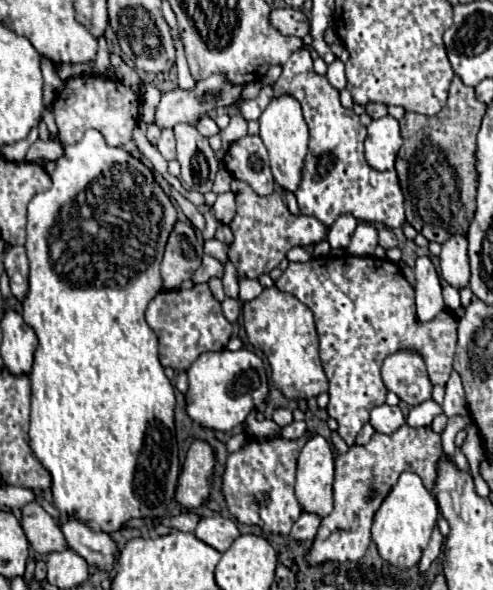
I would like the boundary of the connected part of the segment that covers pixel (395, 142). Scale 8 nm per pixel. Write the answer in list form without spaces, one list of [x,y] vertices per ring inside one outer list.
[[[390,114],[378,120],[372,120],[368,126],[368,136],[366,136],[366,162],[378,170],[394,170],[394,160],[396,154],[402,146],[400,138],[400,128],[398,120],[394,120]]]

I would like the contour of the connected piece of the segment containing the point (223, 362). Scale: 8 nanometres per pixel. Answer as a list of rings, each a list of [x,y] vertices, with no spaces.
[[[242,348],[236,352],[204,352],[188,368],[188,392],[186,392],[186,414],[208,430],[228,432],[234,426],[244,424],[248,412],[260,406],[268,392],[268,376],[262,360]]]

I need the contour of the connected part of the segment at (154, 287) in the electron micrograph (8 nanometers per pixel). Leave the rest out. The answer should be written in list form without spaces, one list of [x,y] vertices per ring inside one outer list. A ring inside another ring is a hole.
[[[88,130],[78,144],[64,146],[64,156],[60,160],[56,160],[56,170],[52,172],[52,188],[48,192],[42,192],[42,194],[34,196],[28,204],[28,236],[26,236],[24,246],[26,246],[28,262],[30,262],[30,290],[28,290],[28,296],[22,302],[22,318],[24,318],[26,324],[32,326],[32,330],[38,336],[38,350],[34,354],[34,368],[32,368],[32,374],[30,374],[32,412],[30,412],[28,436],[30,436],[32,454],[38,458],[38,462],[52,476],[52,488],[50,490],[52,490],[52,502],[60,512],[60,524],[64,524],[68,520],[80,520],[82,524],[86,524],[94,532],[112,534],[116,530],[122,530],[126,526],[126,522],[132,520],[132,518],[152,518],[152,520],[156,520],[156,518],[168,516],[174,510],[172,502],[174,502],[174,492],[176,492],[176,482],[178,482],[178,472],[180,472],[178,444],[176,444],[176,438],[174,438],[174,402],[176,400],[174,400],[174,388],[172,388],[170,380],[166,378],[164,368],[158,360],[158,338],[152,332],[152,328],[146,324],[146,318],[144,318],[144,310],[146,310],[148,302],[162,290],[160,262],[162,262],[162,252],[164,252],[170,228],[174,228],[174,220],[176,220],[176,210],[170,204],[170,198],[154,182],[152,172],[142,162],[128,156],[128,152],[124,152],[122,148],[110,148],[102,140],[98,130]],[[114,164],[126,164],[134,172],[138,172],[146,178],[146,184],[152,186],[152,194],[162,206],[160,224],[150,224],[150,228],[122,228],[122,230],[126,230],[126,234],[114,236],[116,228],[106,226],[104,224],[106,220],[88,220],[84,224],[84,222],[76,222],[74,218],[70,218],[70,208],[76,202],[76,196],[82,190],[86,190],[98,176],[102,176],[106,170],[110,170]]]

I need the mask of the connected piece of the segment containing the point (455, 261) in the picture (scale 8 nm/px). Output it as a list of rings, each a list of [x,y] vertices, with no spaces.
[[[456,234],[442,246],[440,272],[442,272],[442,278],[456,290],[462,290],[468,286],[470,264],[468,264],[468,242],[464,236]]]

